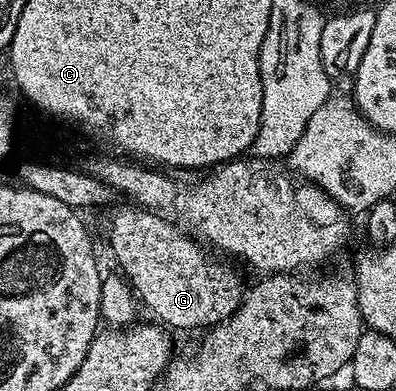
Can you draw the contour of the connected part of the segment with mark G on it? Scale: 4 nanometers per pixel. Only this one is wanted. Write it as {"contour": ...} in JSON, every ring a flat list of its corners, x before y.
{"contour":[[138,205,123,206,127,207,114,208,107,239,116,261,123,266,122,278,130,283,138,302,142,306,144,303,160,324,171,329,180,327,183,331,194,327,206,329,225,321,239,308,245,282,230,267,230,262,219,264,204,244,184,233,171,220]]}

